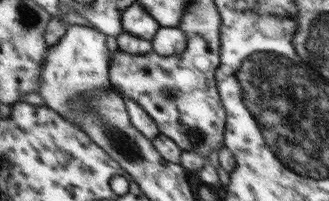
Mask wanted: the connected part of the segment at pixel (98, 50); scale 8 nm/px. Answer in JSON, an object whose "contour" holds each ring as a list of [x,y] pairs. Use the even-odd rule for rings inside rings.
{"contour":[[[70,25],[67,28],[66,34],[58,41],[58,44],[54,44],[49,47],[45,61],[43,62],[43,69],[41,70],[41,77],[38,83],[38,94],[44,98],[44,106],[48,108],[54,108],[56,112],[60,113],[66,120],[74,123],[77,127],[80,127],[75,122],[75,114],[77,110],[83,105],[83,96],[94,89],[110,89],[111,81],[109,79],[109,52],[106,47],[106,35],[90,26],[83,25]]]}

